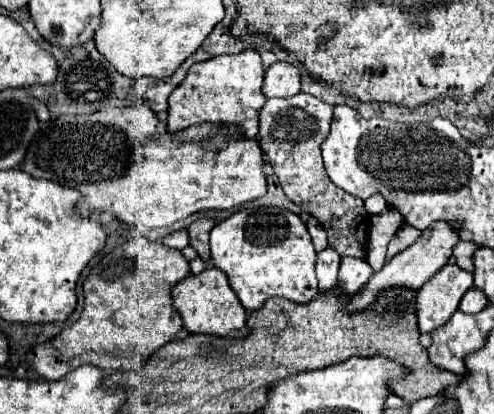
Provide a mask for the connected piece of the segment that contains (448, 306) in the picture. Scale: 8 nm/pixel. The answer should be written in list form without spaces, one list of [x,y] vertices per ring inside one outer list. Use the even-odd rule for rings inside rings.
[[[448,264],[444,268],[440,268],[420,290],[418,290],[418,298],[416,298],[416,312],[418,312],[418,328],[422,334],[432,334],[436,328],[444,326],[450,316],[458,310],[460,298],[464,296],[464,292],[472,286],[472,274],[460,270],[456,264]]]

